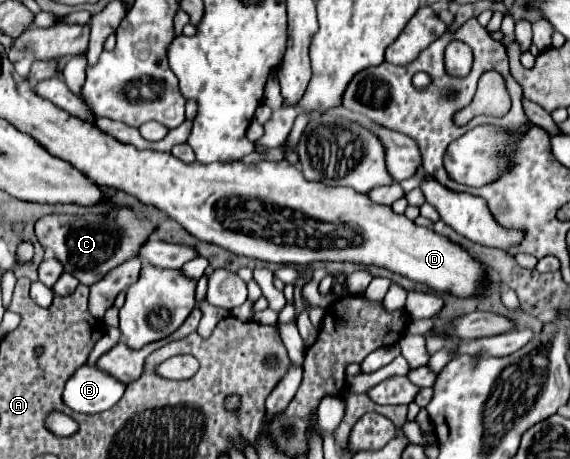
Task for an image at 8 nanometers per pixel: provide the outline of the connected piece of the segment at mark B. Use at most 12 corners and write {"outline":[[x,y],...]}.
{"outline":[[95,366],[65,384],[63,402],[81,414],[113,408],[125,384]]}

